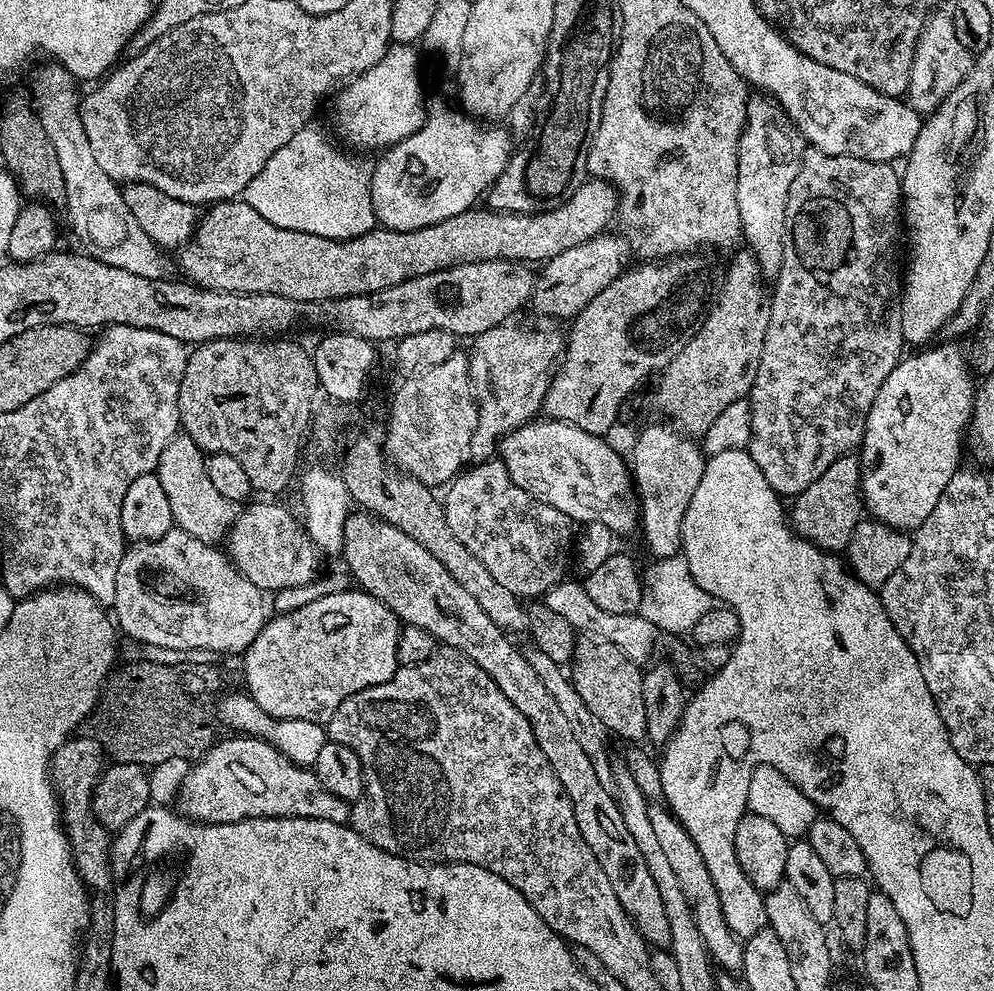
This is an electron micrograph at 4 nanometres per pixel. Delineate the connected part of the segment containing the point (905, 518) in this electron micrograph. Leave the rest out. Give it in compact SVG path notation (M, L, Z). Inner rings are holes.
M944 343L948 344L942 345L941 348L932 348L933 346L930 346L925 350L917 351L920 352L917 356L905 355L900 363L894 366L894 370L890 370L890 374L886 374L886 378L878 390L878 398L874 398L874 406L870 406L870 414L866 418L866 426L864 427L864 439L858 445L860 494L863 507L871 519L881 520L883 524L889 524L892 528L901 530L915 530L920 528L922 522L926 522L926 518L930 518L930 510L934 510L934 506L938 506L938 498L942 498L942 490L946 490L946 482L950 482L950 478L954 478L954 474L959 472L962 467L960 451L963 453L966 448L968 422L972 418L972 405L976 403L976 389L978 384L975 379L972 381L972 376L974 377L973 369L970 367L965 353L964 356L960 353L960 348L956 345L959 343Z

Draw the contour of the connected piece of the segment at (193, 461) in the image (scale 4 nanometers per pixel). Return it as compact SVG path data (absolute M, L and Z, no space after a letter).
M187 434L175 436L166 450L162 450L162 458L155 473L158 482L162 482L162 490L166 490L167 500L170 501L173 525L186 534L194 534L194 538L202 542L219 545L236 521L238 504L230 498L222 498L222 494L218 494L218 489L210 483L210 474L206 474L205 453L201 452L194 438Z

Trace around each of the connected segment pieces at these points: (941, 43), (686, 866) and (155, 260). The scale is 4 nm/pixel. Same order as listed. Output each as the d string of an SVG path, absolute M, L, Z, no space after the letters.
M933 11L922 26L916 43L914 66L910 70L906 103L915 112L921 114L935 112L942 101L966 79L973 63L973 53L968 52L966 46L962 46L962 42L958 42L958 33L954 30L951 15L947 11Z
M649 807L650 827L654 829L654 838L662 846L666 859L670 862L670 870L674 870L674 878L678 878L678 886L682 886L686 902L694 914L694 922L702 934L708 947L708 955L717 965L721 964L723 971L736 974L744 966L744 946L739 936L735 936L726 926L722 914L722 902L718 902L718 890L714 890L714 882L710 879L710 872L706 870L706 862L702 862L702 853L698 846L694 846L694 838L676 820L667 807Z
M76 156L59 162L63 176L64 207L68 224L79 242L85 255L95 258L104 265L124 269L139 277L165 279L170 264L167 256L146 230L135 221L134 214L126 206L121 187L104 170L102 166L92 168L86 156Z

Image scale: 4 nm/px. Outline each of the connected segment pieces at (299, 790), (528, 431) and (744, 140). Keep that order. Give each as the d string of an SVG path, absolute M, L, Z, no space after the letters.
M236 734L231 737L233 740L217 739L212 745L212 749L205 756L200 757L189 767L186 778L182 782L180 792L176 796L174 804L181 816L188 817L193 822L201 824L233 824L239 820L253 820L254 818L274 818L275 816L297 816L298 818L314 818L315 820L329 820L335 824L348 824L350 820L350 804L349 801L338 798L338 794L332 794L326 786L322 786L322 782L316 777L312 768L303 768L294 763L286 754L282 754L270 742L260 739L258 736L245 736Z
M533 418L508 433L498 445L499 459L522 490L562 510L581 525L602 522L614 534L637 531L640 505L629 465L603 436L595 436L565 420Z
M767 94L749 95L748 117L738 146L736 193L743 239L752 243L750 251L758 262L760 275L765 278L774 278L780 273L786 230L786 202L805 151L804 136L780 105Z

